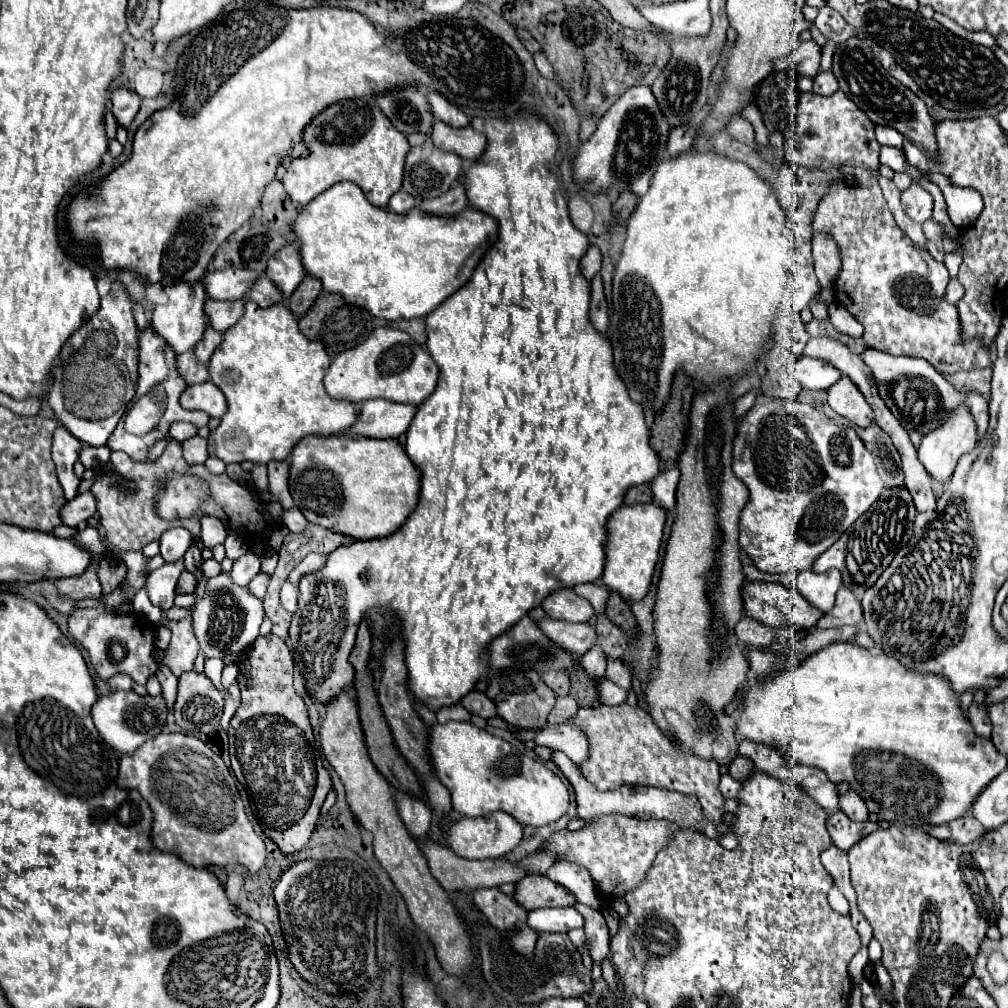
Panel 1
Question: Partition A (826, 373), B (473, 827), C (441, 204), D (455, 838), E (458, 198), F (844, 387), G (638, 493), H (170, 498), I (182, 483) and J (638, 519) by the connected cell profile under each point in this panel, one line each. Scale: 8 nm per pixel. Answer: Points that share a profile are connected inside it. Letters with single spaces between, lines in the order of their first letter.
A
B D
C E
F
G
H I
J

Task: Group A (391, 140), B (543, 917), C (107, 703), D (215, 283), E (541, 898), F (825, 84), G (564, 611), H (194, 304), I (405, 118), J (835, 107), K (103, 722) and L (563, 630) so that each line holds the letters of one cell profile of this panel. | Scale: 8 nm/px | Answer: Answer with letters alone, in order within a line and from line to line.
A
B
C K
D
E
F
G
H
I
J
L

